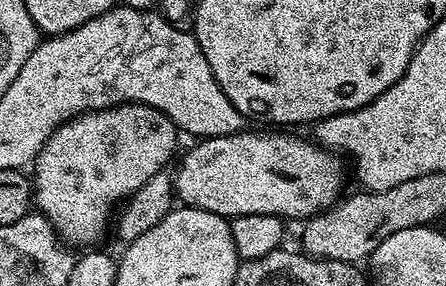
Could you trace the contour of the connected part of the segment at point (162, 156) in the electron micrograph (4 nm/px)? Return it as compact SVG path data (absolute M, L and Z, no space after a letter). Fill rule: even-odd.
M118 103L116 107L87 111L68 119L46 141L32 164L36 210L74 248L89 249L100 244L97 242L108 227L110 230L119 205L147 185L155 173L170 166L169 158L177 147L177 138L179 132L174 123L142 103Z

